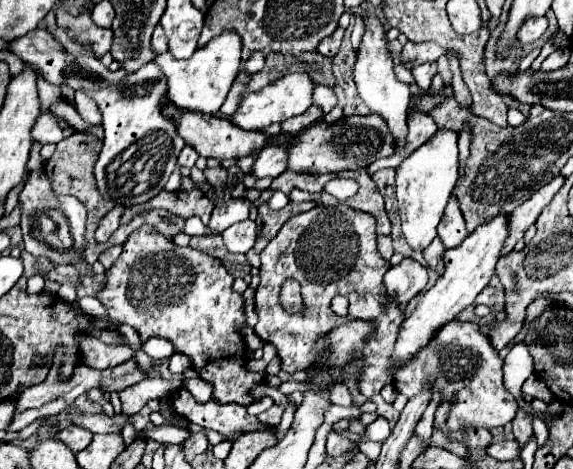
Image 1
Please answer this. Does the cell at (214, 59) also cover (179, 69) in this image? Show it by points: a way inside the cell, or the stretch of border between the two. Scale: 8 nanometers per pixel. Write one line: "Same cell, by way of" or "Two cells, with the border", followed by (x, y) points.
Same cell, by way of (196, 78)

